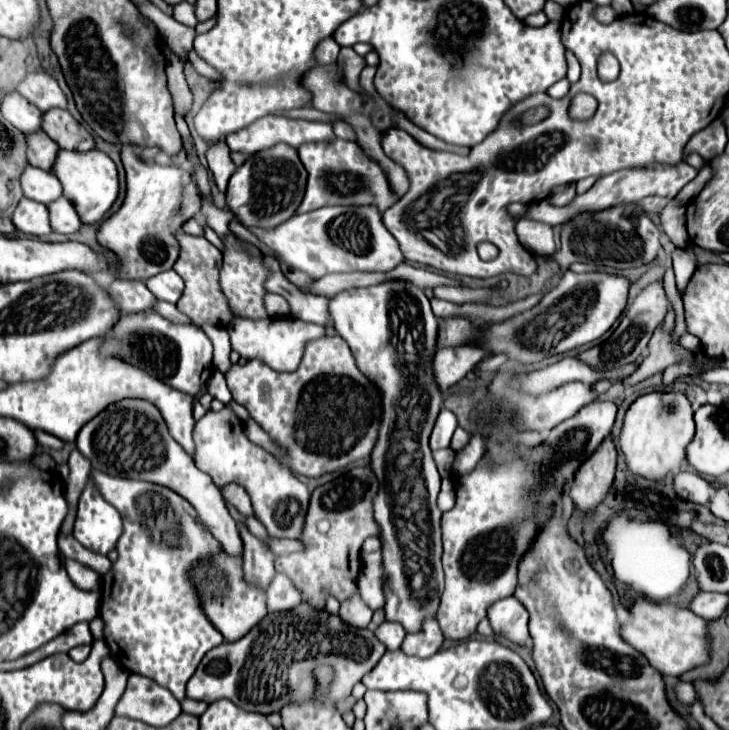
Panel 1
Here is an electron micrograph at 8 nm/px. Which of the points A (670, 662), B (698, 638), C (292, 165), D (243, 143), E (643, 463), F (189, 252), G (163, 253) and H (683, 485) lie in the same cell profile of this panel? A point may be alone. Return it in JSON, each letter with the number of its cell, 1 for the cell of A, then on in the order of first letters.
{"A":1,"B":1,"C":2,"D":3,"E":4,"F":5,"G":6,"H":7}

